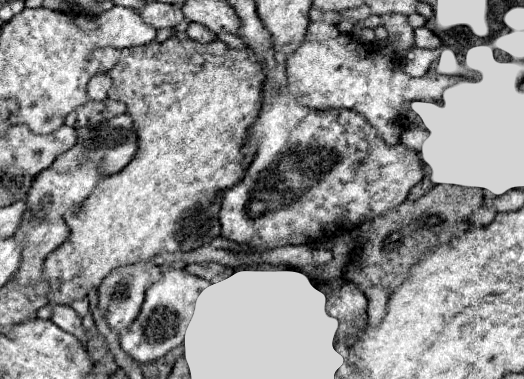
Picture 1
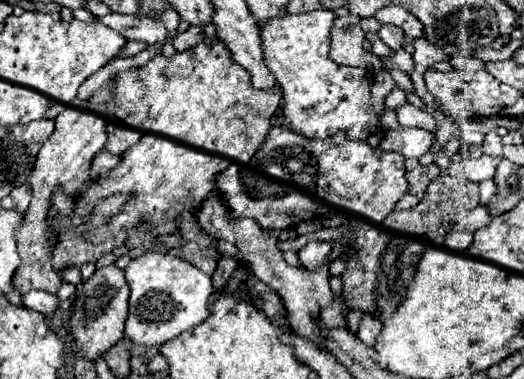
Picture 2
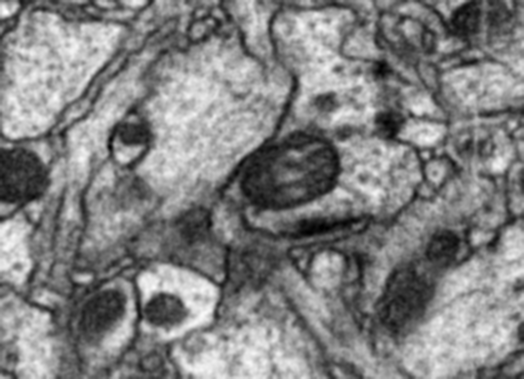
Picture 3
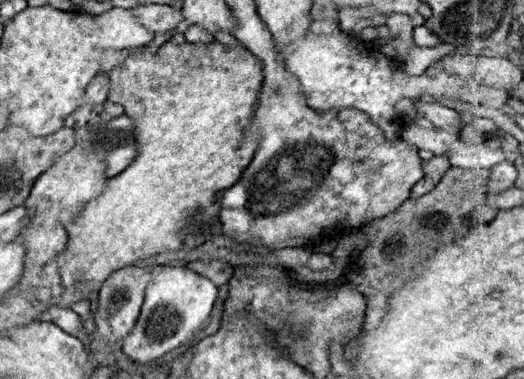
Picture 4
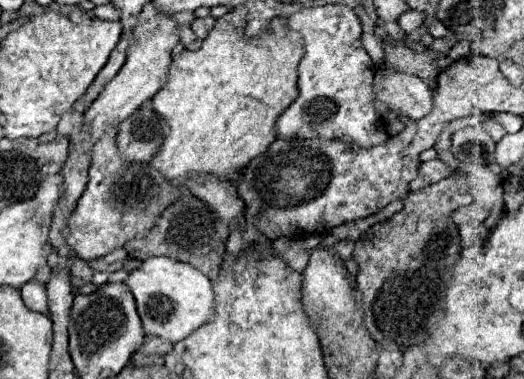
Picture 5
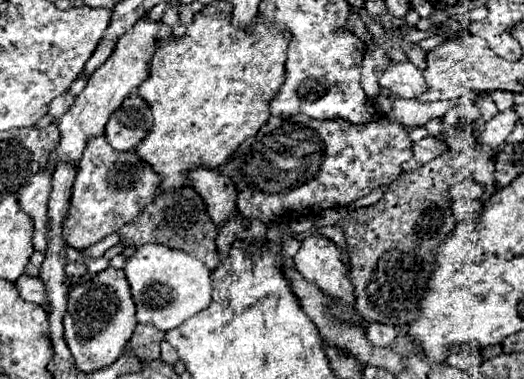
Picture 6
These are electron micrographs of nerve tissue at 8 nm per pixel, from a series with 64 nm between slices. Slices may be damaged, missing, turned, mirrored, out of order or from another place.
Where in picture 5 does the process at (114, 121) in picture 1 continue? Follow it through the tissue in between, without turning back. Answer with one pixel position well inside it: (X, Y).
(141, 137)

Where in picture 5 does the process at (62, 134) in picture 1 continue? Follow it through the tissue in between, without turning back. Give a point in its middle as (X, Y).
(10, 171)

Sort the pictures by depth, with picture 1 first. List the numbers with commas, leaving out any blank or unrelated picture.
1, 4, 2, 3, 6, 5

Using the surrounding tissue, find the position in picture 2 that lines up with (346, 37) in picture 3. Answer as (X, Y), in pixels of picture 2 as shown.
(333, 41)

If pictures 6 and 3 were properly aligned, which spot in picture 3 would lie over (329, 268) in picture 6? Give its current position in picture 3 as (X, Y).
(340, 284)

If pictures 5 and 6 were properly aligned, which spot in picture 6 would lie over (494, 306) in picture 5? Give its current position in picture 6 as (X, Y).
(489, 284)

